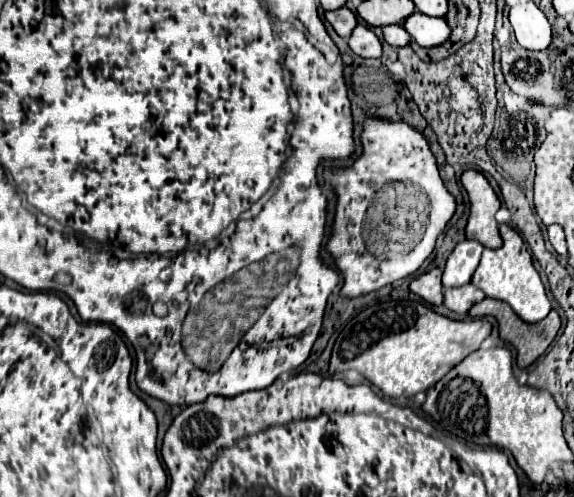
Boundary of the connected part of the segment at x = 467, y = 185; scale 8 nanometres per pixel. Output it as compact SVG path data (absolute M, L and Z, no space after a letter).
M466 170L460 182L470 198L470 216L466 224L466 238L478 240L486 248L500 248L502 238L498 234L498 222L494 214L500 208L500 200L488 180L478 170Z

